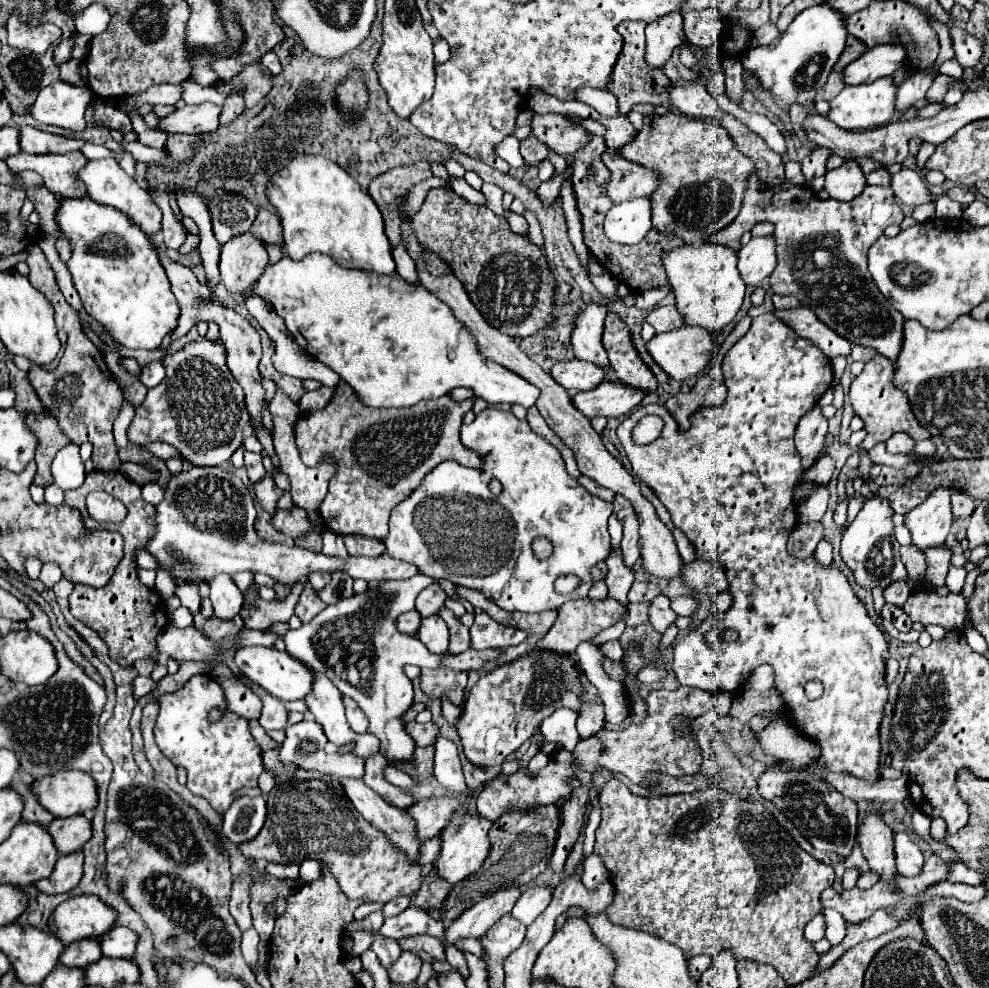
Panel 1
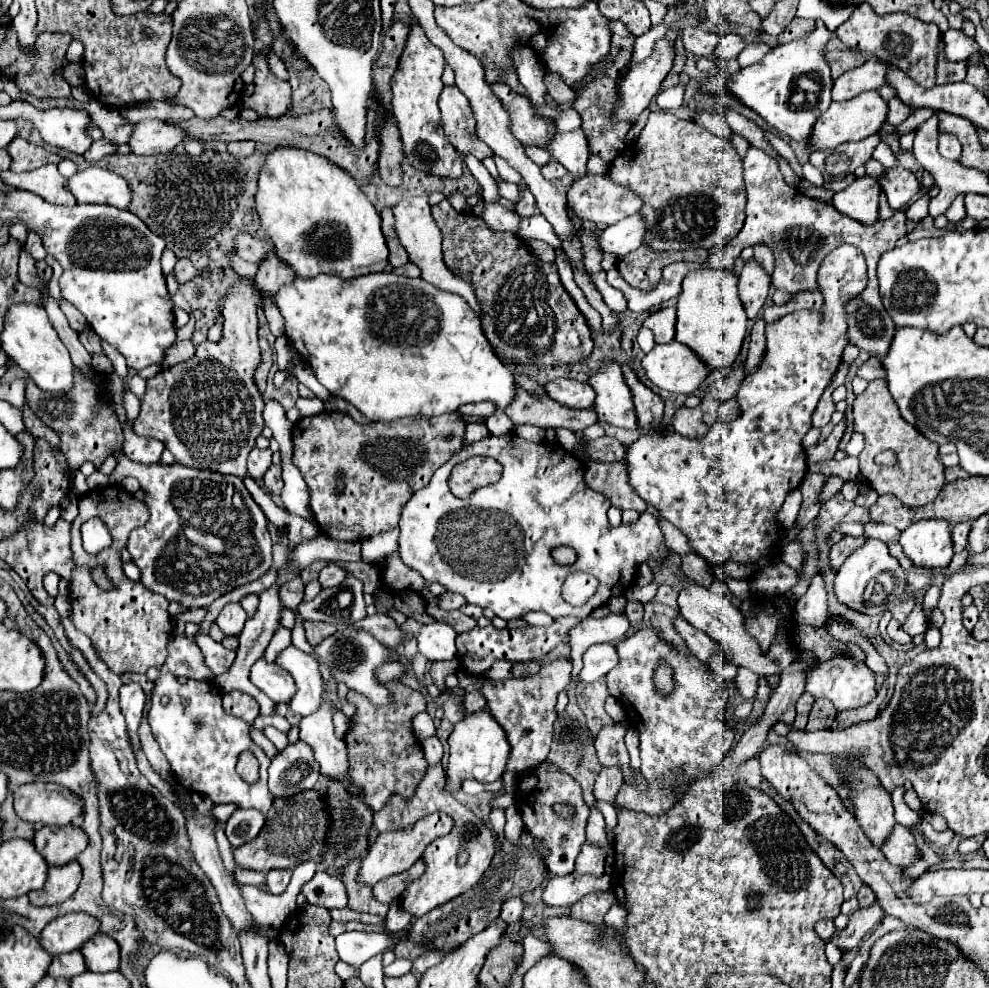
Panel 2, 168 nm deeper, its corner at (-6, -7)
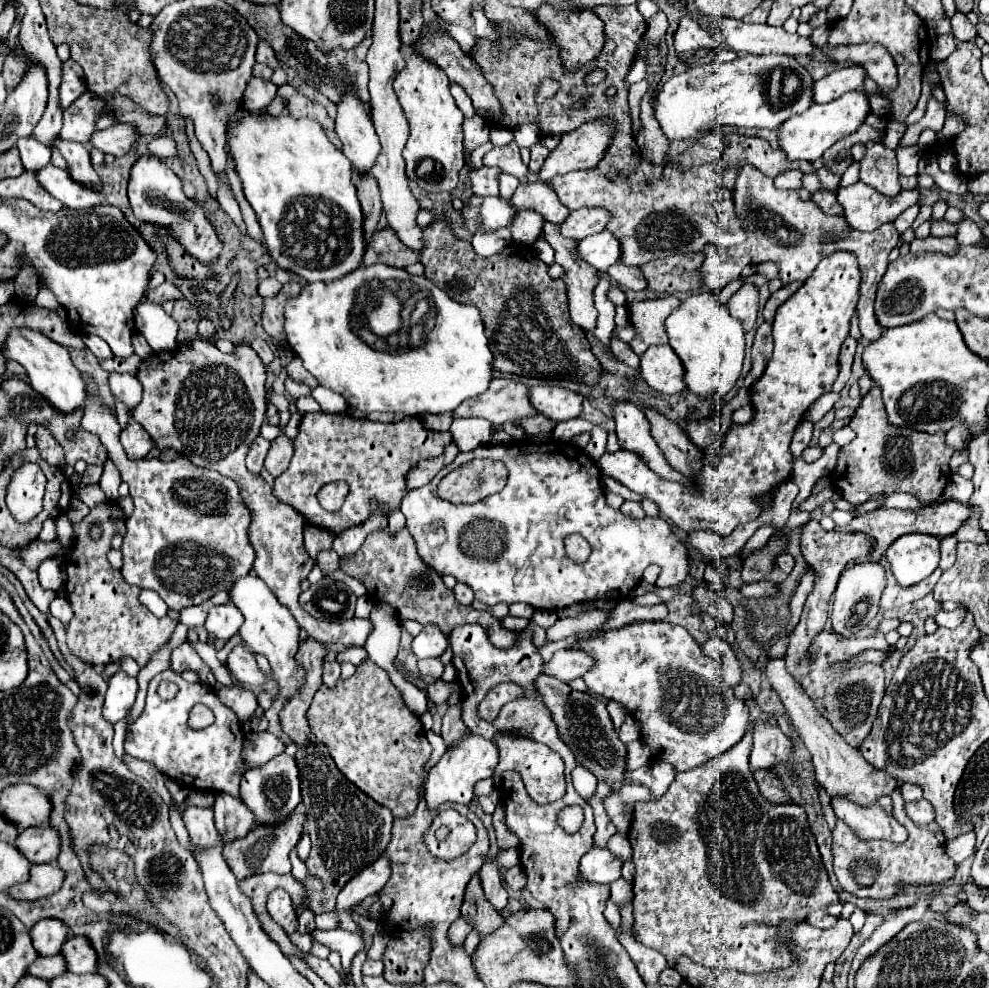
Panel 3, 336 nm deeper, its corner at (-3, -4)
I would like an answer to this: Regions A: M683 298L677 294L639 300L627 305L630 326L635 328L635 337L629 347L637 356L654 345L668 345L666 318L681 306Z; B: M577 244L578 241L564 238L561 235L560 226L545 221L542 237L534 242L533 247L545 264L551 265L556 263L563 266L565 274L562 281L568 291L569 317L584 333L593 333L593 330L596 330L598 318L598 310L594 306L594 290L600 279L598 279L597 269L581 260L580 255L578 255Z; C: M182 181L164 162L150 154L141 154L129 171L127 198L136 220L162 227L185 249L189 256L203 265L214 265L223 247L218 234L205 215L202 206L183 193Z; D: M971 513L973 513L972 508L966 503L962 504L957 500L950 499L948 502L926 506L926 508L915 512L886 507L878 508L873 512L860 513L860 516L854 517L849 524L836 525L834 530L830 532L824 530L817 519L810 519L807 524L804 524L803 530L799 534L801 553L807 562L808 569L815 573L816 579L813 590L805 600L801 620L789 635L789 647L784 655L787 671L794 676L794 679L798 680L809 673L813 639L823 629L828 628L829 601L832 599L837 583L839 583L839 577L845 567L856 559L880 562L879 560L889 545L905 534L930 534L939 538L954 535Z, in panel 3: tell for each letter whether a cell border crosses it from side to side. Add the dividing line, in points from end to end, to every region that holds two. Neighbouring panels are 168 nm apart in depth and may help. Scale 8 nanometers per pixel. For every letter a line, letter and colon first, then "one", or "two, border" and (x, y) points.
A: one
B: two, border (541, 237), (553, 248), (555, 262)
C: one
D: two, border (834, 530), (861, 532), (868, 535), (873, 540), (868, 558)

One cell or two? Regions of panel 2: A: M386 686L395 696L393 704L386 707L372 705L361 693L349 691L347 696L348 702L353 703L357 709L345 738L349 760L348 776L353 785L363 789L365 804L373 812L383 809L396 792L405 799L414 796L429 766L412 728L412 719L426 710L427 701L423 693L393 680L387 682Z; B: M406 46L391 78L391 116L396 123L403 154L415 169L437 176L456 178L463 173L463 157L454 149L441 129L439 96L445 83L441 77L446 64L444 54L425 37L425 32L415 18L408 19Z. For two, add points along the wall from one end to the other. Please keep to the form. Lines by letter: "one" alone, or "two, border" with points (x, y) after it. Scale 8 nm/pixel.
A: one
B: one

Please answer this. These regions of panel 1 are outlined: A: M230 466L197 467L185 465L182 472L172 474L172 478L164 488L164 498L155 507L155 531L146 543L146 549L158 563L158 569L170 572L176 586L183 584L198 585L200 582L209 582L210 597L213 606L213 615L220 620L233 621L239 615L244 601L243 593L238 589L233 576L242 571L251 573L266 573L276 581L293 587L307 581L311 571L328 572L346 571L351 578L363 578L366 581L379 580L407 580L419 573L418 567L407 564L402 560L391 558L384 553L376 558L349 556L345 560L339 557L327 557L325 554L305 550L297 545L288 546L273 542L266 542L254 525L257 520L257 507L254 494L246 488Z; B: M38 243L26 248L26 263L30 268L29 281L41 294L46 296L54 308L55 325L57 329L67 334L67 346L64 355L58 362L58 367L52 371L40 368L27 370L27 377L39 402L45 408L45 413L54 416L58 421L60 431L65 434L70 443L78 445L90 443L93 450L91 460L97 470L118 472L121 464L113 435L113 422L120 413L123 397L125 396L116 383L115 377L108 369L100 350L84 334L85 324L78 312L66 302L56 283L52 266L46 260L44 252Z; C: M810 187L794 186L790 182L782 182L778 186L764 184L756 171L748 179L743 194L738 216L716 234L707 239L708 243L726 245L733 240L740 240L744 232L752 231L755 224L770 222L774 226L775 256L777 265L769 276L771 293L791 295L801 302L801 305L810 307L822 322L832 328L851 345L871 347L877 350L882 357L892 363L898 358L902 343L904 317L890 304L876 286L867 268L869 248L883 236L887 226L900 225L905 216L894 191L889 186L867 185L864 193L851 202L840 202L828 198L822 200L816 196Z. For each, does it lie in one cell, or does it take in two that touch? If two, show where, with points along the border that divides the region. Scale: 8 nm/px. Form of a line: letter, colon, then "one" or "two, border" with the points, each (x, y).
A: two, border (232, 577), (227, 573), (219, 573), (209, 582)
B: one
C: one

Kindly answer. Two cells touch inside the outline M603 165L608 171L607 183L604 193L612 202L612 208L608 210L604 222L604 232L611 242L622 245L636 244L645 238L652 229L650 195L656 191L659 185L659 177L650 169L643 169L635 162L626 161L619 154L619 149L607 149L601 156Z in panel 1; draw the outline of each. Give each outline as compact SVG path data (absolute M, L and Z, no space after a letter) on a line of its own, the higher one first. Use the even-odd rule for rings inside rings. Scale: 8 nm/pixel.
M607 149L601 156L608 171L604 193L614 204L634 201L635 198L650 197L659 185L659 177L650 169L643 169L635 162L626 161L619 149Z
M650 198L614 204L605 216L603 227L611 242L622 245L641 242L652 229Z

